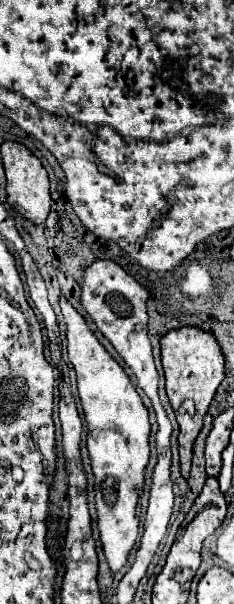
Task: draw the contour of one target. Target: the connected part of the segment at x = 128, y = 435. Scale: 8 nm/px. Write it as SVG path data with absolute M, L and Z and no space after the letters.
M61 298L61 312L67 326L69 360L77 374L77 392L89 428L87 450L95 476L99 540L107 564L115 574L127 562L129 550L137 540L137 502L143 490L143 470L149 462L149 412L125 370L97 342L83 316L67 302L67 298Z

